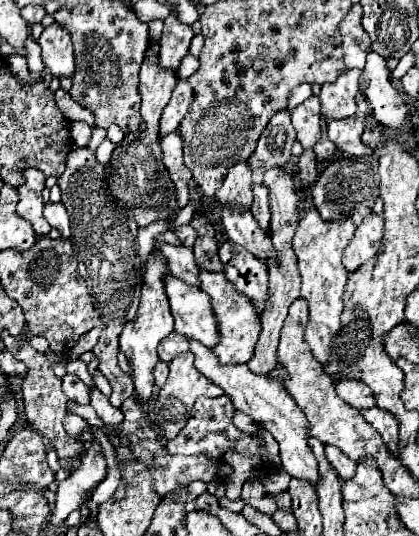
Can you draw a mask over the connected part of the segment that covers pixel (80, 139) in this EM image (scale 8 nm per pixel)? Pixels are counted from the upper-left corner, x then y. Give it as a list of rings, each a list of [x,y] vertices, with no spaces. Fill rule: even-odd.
[[[73,122],[71,124],[71,138],[75,142],[75,146],[85,146],[87,140],[91,136],[91,126],[85,122]]]

